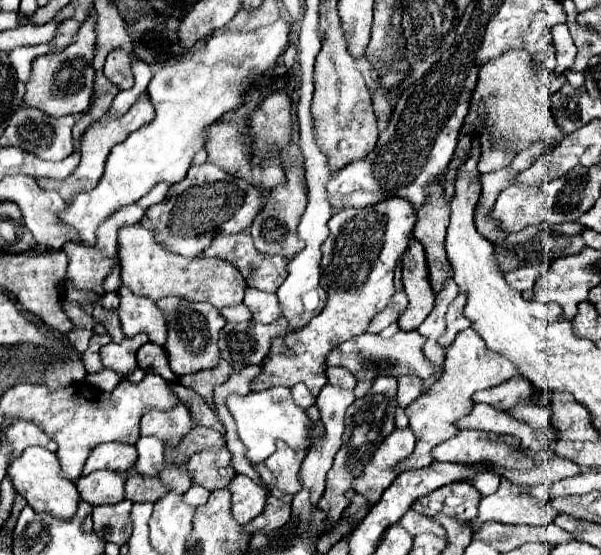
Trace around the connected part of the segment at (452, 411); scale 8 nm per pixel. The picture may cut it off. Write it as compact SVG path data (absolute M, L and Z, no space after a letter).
M472 327L460 331L456 335L454 343L446 349L446 363L444 363L444 373L442 373L440 381L434 383L434 387L430 387L430 391L424 397L418 397L410 407L406 407L406 415L410 419L410 427L416 437L416 447L408 459L404 459L402 463L398 463L394 467L394 471L402 473L402 471L410 471L410 469L428 467L434 461L432 449L438 443L454 437L458 433L456 421L462 419L464 415L468 415L468 411L472 411L474 401L470 397L480 389L500 385L516 375L518 375L518 369L514 367L514 363L510 363L502 355L490 351L486 347L484 339L480 335L476 335L476 331L472 331Z

